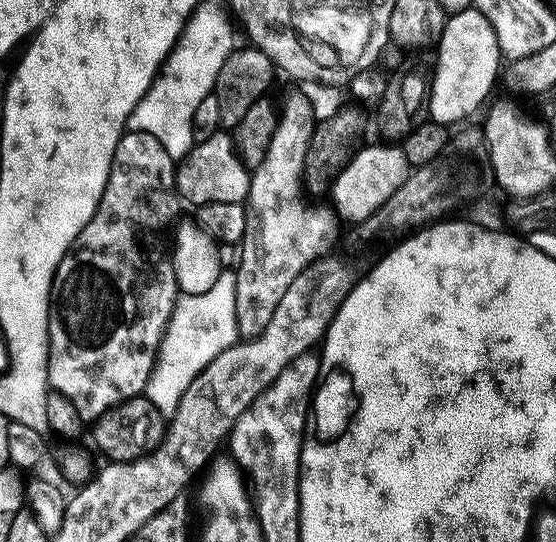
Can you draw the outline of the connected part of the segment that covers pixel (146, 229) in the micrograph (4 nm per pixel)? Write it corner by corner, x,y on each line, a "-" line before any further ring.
126,130
115,149
107,185
103,189
103,197
91,221
83,225
83,229
77,234
77,239
63,257
56,273
53,274
53,289
49,292
49,386
56,394
67,397
71,405
75,405
83,421
95,421
104,411
116,407
125,399
138,398
145,390
153,365
157,362
157,348
160,347
161,338
165,335
165,326
168,325
173,315
173,307
179,298
171,254
171,228
182,218
181,207
183,208
183,200
177,191
175,161
169,156
167,149
163,149
163,145
159,145
159,141
151,137
151,133

